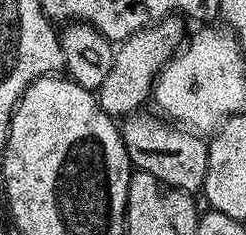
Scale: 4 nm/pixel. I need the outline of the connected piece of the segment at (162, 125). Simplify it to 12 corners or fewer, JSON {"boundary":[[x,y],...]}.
{"boundary":[[162,116],[122,122],[132,166],[202,190],[208,142]]}

